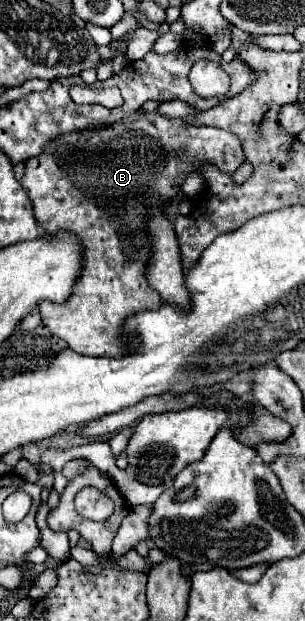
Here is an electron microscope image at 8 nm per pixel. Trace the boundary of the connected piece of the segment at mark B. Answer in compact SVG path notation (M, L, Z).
M140 114L128 116L122 122L116 122L98 130L84 130L62 140L54 140L42 156L26 160L26 174L22 186L28 190L28 196L34 204L36 220L42 224L46 234L56 230L72 230L84 244L84 270L74 286L74 292L66 304L42 302L40 314L44 326L64 340L70 350L86 356L104 356L104 358L122 358L138 350L138 338L124 332L124 324L138 312L158 310L162 306L160 296L146 284L144 264L148 260L148 246L144 242L144 216L150 204L162 206L166 200L178 194L178 188L186 172L196 170L200 164L212 162L226 172L234 172L244 162L244 152L240 140L218 128L210 126L186 126L182 118L162 118L158 114Z

